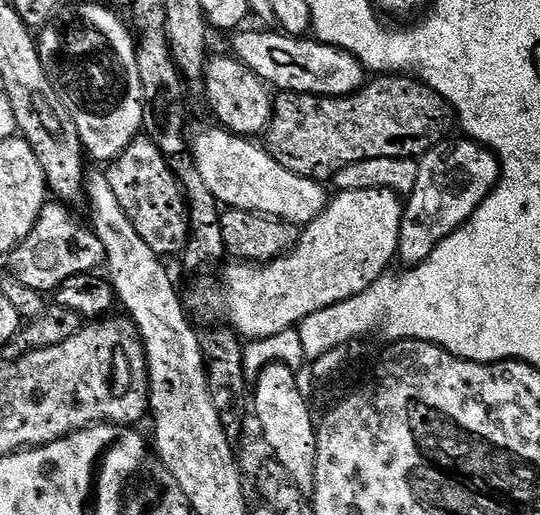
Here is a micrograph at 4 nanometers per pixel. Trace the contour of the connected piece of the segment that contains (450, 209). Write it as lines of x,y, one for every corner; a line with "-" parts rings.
446,138
442,144
436,144
427,155
420,157
419,182
415,182
415,190
408,193
407,205
404,207
401,221
399,260
402,260
405,266
416,266
431,258
439,242
446,240
451,233
459,230
471,219
475,210
479,210
479,206
497,187
497,181
501,179
501,162
490,148
468,138
453,139

